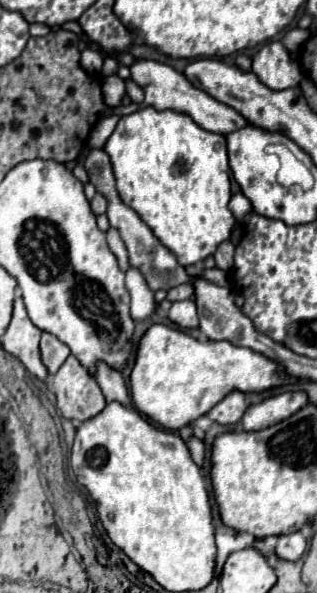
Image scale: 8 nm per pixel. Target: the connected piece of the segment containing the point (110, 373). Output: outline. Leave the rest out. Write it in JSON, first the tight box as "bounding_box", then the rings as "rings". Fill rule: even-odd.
{"bounding_box":[95,363,129,405],"rings":[[[99,363],[99,371],[95,375],[95,381],[99,383],[99,387],[101,387],[101,391],[109,403],[119,401],[119,403],[127,405],[129,389],[127,389],[127,383],[119,371],[107,367],[105,363]]]}

